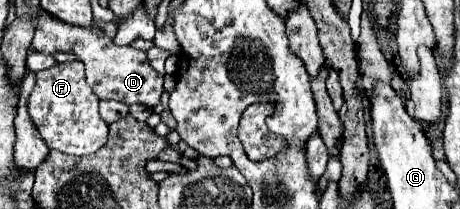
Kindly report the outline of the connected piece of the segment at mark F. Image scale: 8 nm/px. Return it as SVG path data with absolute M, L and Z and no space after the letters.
M66 61L36 73L36 89L28 99L28 113L44 143L50 149L58 149L68 155L86 157L98 151L108 139L108 125L98 113L98 97L84 79L82 63Z

